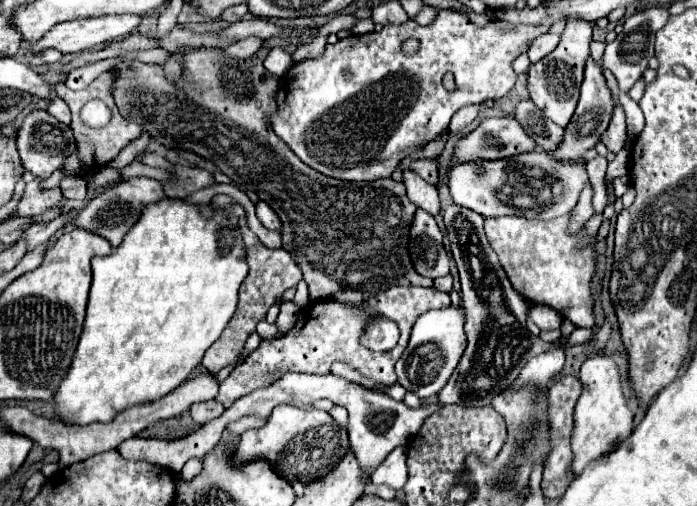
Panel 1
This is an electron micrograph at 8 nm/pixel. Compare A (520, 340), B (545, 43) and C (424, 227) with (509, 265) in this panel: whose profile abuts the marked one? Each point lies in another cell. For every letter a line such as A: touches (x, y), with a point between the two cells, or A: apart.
A: touches (501, 263)
B: apart
C: apart

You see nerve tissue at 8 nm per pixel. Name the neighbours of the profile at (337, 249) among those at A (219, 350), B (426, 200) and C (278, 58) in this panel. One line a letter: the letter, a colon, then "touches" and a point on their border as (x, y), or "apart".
A: touches (294, 261)
B: touches (407, 195)
C: touches (265, 67)

